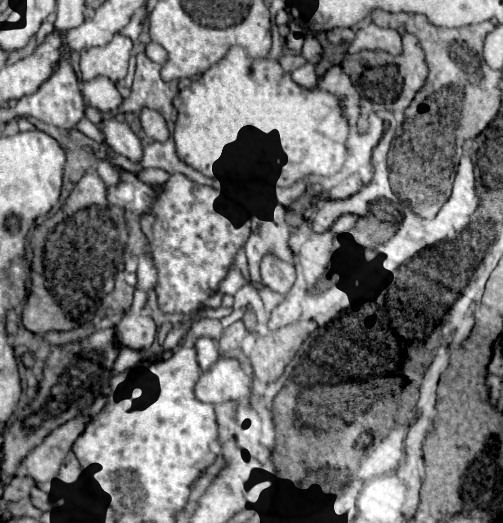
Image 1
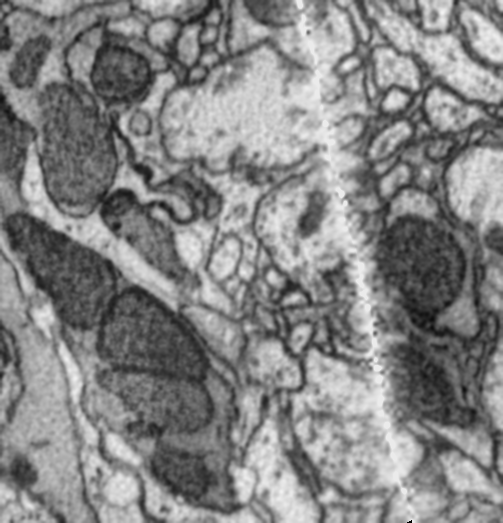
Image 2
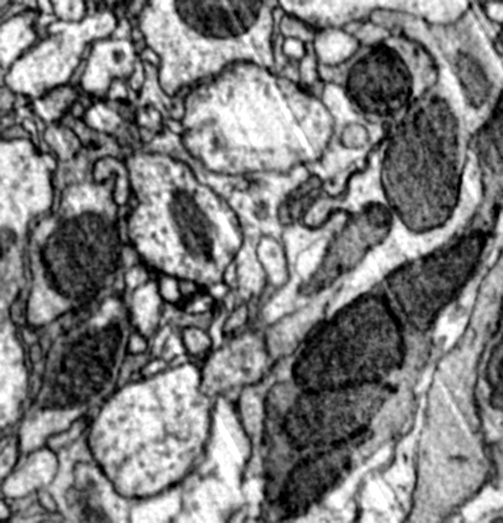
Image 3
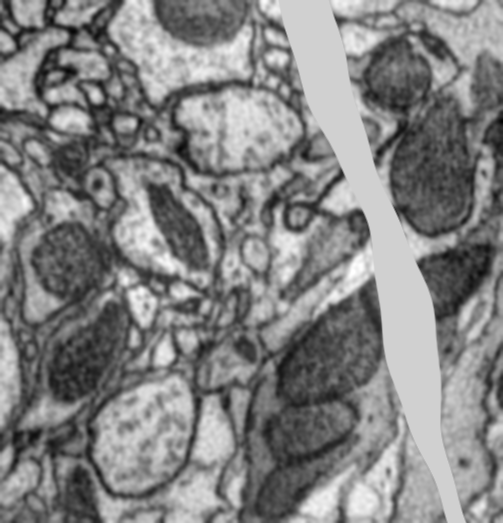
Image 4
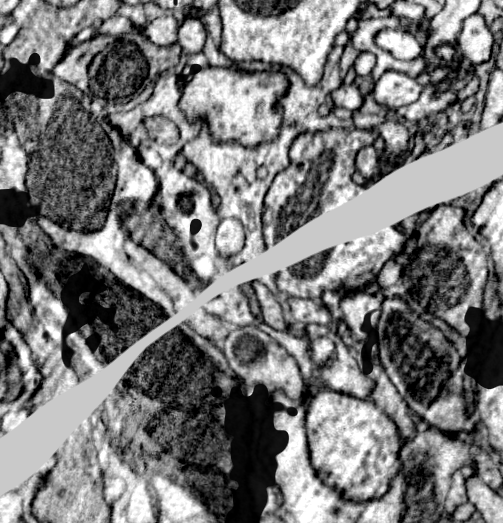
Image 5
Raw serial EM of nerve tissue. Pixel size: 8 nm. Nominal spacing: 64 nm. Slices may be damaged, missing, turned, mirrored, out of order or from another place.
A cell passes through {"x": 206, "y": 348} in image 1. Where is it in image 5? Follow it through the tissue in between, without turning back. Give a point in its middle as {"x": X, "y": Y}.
{"x": 320, "y": 349}

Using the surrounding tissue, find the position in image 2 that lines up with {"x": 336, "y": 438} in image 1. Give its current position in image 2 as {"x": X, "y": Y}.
{"x": 164, "y": 429}

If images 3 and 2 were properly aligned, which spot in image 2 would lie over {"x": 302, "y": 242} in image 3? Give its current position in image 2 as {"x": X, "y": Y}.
{"x": 198, "y": 233}

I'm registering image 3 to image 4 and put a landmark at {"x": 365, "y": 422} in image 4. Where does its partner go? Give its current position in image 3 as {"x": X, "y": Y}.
{"x": 380, "y": 417}

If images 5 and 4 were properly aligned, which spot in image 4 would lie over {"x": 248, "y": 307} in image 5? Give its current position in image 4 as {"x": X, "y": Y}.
{"x": 247, "y": 304}

